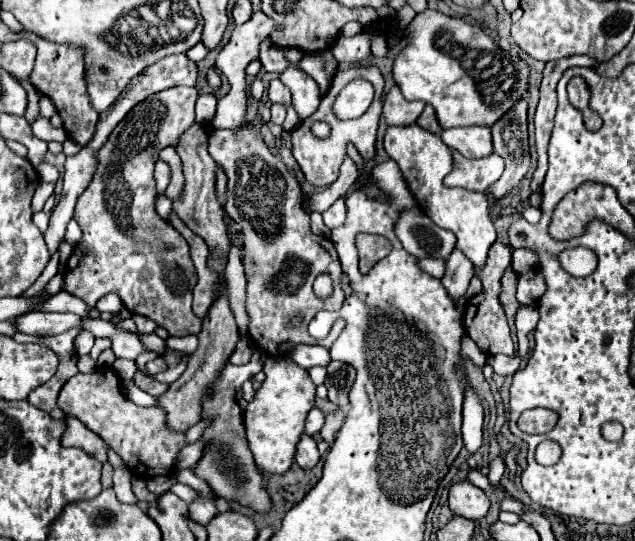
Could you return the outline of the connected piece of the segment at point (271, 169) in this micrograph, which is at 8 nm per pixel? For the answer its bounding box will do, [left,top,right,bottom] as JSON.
[208,121,344,355]

